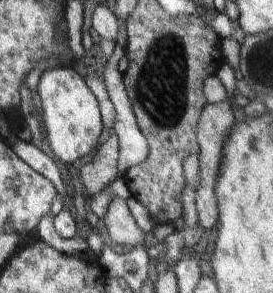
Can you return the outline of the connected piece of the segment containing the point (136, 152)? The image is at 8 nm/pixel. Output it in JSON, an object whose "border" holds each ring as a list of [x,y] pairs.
{"border":[[[115,46],[112,56],[107,57],[102,78],[108,90],[108,96],[116,110],[114,131],[119,135],[120,161],[118,174],[123,178],[128,168],[142,164],[148,158],[149,148],[146,137],[140,132],[132,102],[124,90],[123,73],[118,70],[118,61],[126,54],[122,46]]]}

